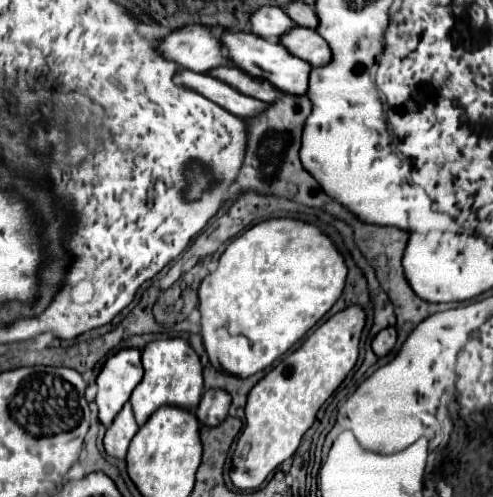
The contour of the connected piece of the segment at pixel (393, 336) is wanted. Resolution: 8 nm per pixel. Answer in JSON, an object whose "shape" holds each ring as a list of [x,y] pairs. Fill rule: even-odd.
{"shape":[[[387,327],[383,331],[379,331],[371,343],[371,349],[377,357],[383,357],[387,355],[393,347],[395,347],[395,341],[397,341],[397,331],[395,327]]]}

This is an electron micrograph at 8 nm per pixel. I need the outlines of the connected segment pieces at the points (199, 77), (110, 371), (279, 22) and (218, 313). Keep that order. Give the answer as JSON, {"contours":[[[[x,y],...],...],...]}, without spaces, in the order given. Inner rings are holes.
{"contours":[[[[181,69],[181,73],[177,73],[177,85],[185,85],[187,89],[193,89],[193,91],[201,93],[203,97],[211,99],[213,103],[221,105],[223,109],[227,109],[227,111],[231,111],[239,117],[253,117],[259,111],[267,109],[267,105],[263,101],[241,95],[235,89],[231,89],[229,85],[225,85],[225,83],[205,75],[205,73],[195,73],[195,71]]],[[[121,349],[111,355],[101,373],[97,375],[97,397],[95,403],[99,407],[99,421],[109,427],[115,415],[131,397],[131,391],[143,377],[141,353],[139,349]]],[[[263,5],[257,11],[253,11],[253,15],[249,17],[249,25],[255,35],[269,41],[277,41],[279,35],[283,35],[293,27],[293,21],[285,15],[281,7]]],[[[269,219],[235,237],[213,273],[199,285],[201,337],[211,367],[231,377],[251,377],[287,353],[339,299],[347,277],[341,253],[317,227],[295,219]]]]}

